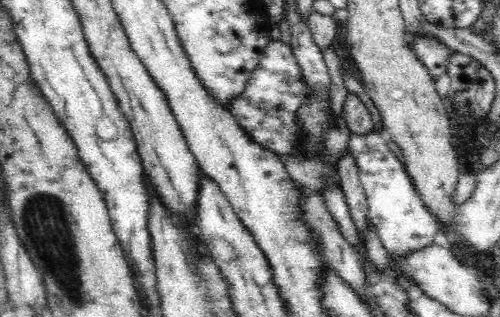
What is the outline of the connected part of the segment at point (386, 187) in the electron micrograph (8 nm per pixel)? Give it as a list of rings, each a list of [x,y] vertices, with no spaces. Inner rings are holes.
[[[378,131],[350,135],[348,150],[358,167],[358,177],[367,198],[368,218],[372,220],[380,242],[390,257],[398,261],[433,242],[439,225],[420,200],[418,190],[410,182],[404,163],[384,143]]]

